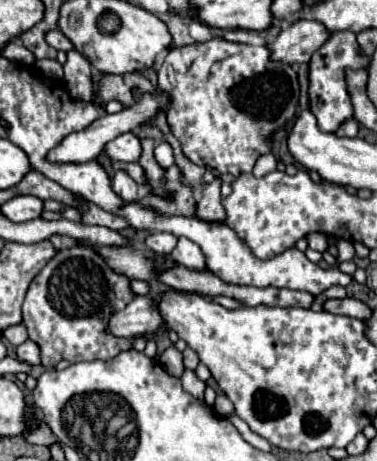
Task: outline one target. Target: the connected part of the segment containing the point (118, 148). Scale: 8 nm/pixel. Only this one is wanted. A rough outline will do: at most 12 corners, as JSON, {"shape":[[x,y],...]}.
{"shape":[[132,132],[104,146],[110,160],[136,162],[142,146]]}

